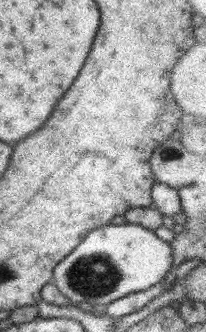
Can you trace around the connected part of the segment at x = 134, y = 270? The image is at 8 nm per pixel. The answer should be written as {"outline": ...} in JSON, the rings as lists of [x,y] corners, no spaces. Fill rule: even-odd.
{"outline":[[[126,223],[123,225],[103,226],[87,234],[87,238],[71,251],[63,262],[57,264],[53,270],[52,282],[59,292],[75,305],[82,305],[88,309],[94,309],[97,305],[109,305],[111,302],[124,298],[131,293],[147,290],[151,286],[164,280],[170,272],[173,264],[173,252],[167,242],[160,240],[151,230],[146,230],[138,224]]]}

